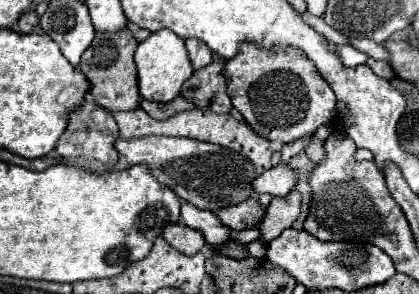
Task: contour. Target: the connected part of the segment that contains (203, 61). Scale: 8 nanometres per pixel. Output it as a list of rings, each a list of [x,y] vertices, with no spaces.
[[[194,38],[186,40],[186,50],[188,50],[188,56],[190,56],[190,62],[192,62],[194,70],[212,62],[212,50],[200,40],[194,40]]]

